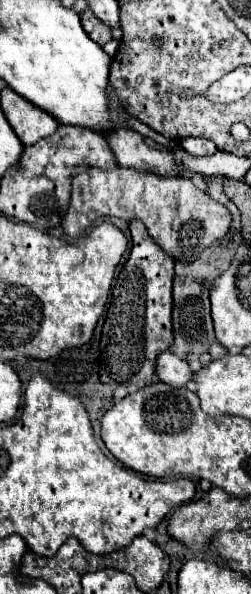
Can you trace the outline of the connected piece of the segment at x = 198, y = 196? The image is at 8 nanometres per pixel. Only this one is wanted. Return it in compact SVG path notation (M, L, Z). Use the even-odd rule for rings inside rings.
M114 167L114 169L84 169L72 177L72 197L62 227L66 235L78 237L92 227L100 215L114 215L124 221L140 219L148 233L174 259L194 261L200 251L222 239L230 229L230 211L214 201L206 191L200 191L188 177L162 177L150 171Z

